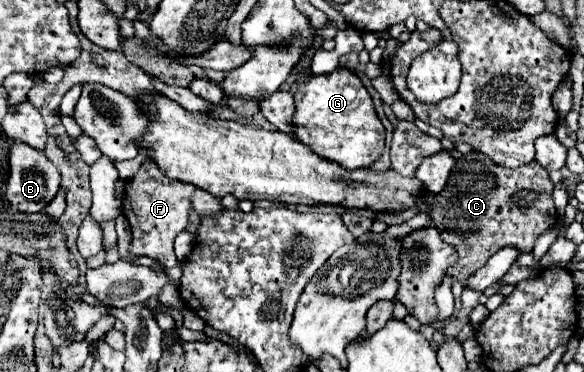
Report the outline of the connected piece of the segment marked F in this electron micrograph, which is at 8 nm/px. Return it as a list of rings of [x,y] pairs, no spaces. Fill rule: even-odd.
[[[146,162],[140,170],[126,182],[126,196],[122,202],[122,212],[132,226],[132,248],[134,256],[148,256],[162,262],[166,268],[178,264],[174,256],[174,238],[186,230],[190,210],[192,210],[192,194],[198,188],[194,184],[184,184],[180,180],[172,180],[164,176],[164,172],[154,162]]]

